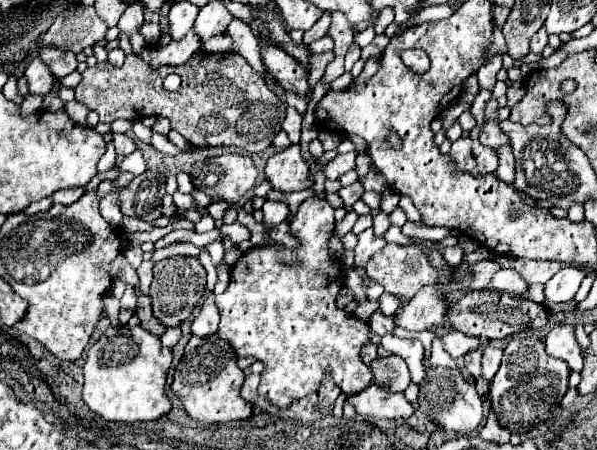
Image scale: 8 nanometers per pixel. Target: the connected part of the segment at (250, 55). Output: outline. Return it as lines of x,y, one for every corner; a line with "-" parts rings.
233,20
233,22
229,24
227,34
229,34
231,40
233,40
229,52
243,56
243,58
251,64
251,68
267,80
269,88
277,94
277,98
279,98
279,100
285,100
285,90
283,90
277,82
273,82
273,76
269,76
269,72
267,72
267,68
265,68
265,64
263,64
257,34
255,34
245,22
241,22
241,20

